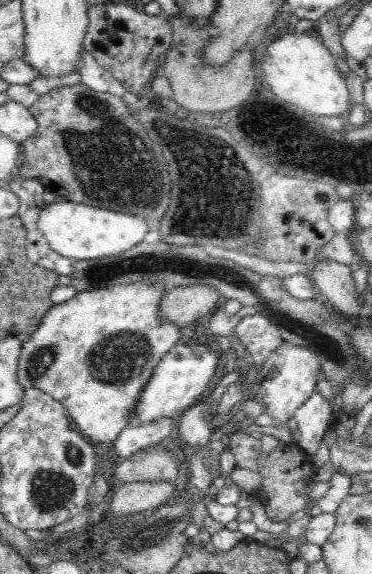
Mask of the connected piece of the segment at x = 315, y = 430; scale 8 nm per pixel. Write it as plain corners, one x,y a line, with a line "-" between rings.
316,391
311,397
293,414
298,424
300,436
298,445
310,455
317,454
319,443
325,435
332,420
333,410
329,401

